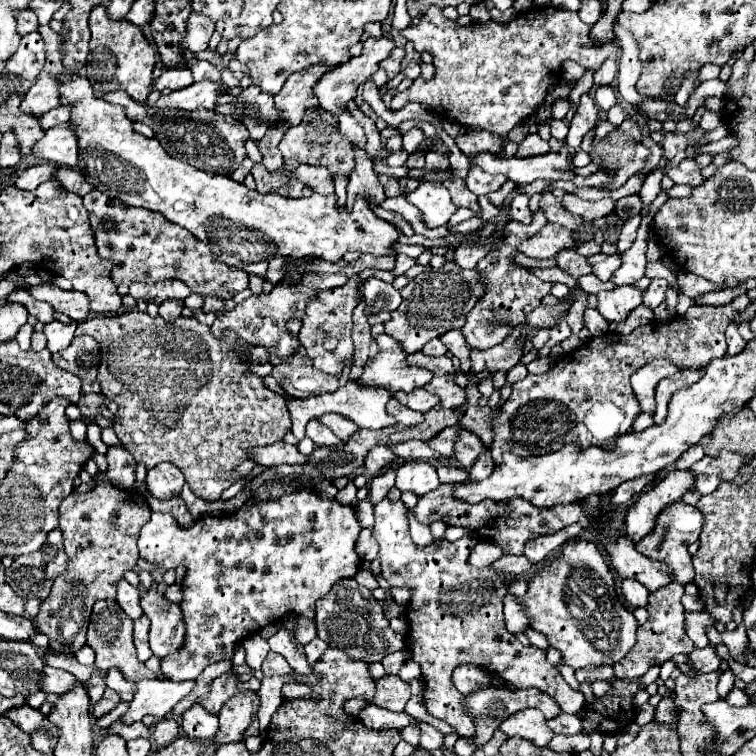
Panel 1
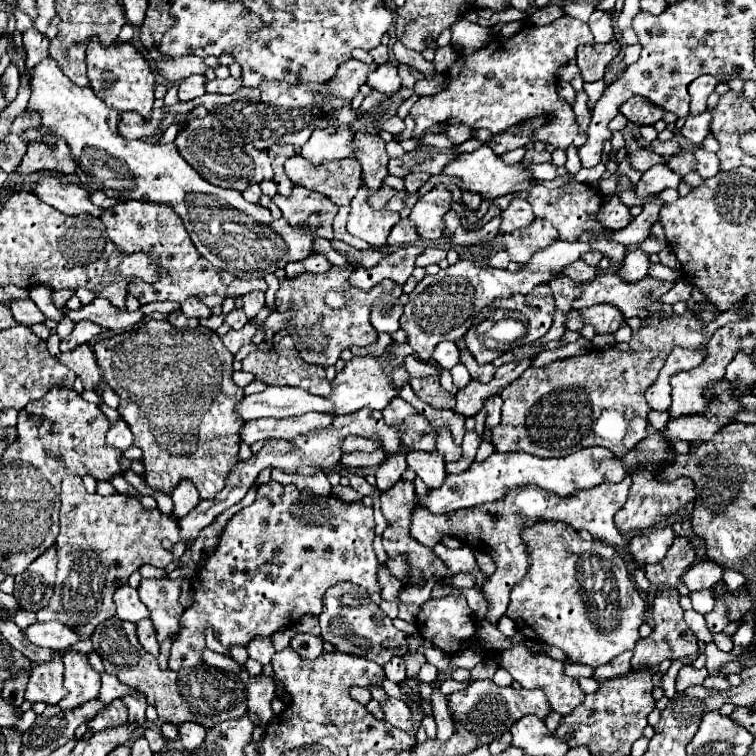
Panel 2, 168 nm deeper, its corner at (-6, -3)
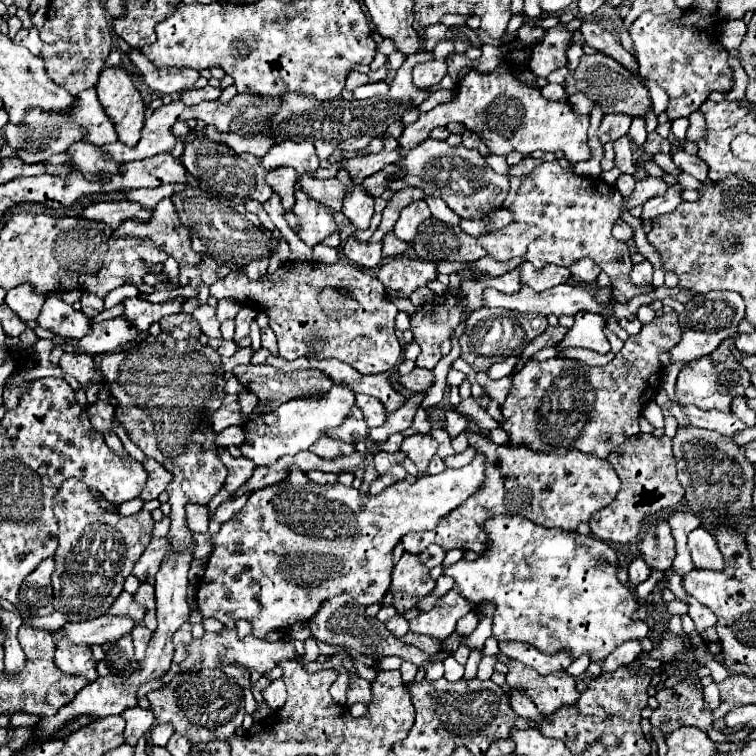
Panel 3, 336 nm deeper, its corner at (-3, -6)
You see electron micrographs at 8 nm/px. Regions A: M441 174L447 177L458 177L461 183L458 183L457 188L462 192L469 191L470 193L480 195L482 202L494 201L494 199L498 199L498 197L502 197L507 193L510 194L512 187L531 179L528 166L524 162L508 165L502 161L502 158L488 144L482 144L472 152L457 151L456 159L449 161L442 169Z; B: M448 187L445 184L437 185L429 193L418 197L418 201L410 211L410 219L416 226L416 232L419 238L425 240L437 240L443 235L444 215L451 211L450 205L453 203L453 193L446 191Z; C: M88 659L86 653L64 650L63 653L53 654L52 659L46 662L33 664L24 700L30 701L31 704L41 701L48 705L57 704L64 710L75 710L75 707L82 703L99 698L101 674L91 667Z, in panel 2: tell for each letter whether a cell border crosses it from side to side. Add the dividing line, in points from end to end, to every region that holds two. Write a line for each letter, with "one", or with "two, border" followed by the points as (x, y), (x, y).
A: one
B: one
C: two, border (61, 653), (62, 684), (66, 693), (56, 703)

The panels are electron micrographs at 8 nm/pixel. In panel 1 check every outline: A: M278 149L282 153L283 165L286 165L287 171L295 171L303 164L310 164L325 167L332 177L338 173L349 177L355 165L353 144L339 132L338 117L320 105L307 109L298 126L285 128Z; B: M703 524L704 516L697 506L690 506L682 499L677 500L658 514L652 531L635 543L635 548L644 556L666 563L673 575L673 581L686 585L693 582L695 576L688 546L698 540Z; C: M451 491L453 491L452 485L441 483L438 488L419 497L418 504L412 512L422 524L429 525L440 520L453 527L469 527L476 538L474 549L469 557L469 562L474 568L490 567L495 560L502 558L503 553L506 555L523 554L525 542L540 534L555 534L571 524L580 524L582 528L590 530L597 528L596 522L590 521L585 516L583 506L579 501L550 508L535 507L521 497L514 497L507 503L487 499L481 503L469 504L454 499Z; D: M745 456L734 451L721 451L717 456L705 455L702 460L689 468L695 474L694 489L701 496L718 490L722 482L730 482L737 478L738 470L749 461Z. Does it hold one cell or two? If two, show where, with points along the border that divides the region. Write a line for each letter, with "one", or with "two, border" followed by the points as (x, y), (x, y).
A: one
B: one
C: two, border (476, 540), (490, 540), (503, 552)
D: one

